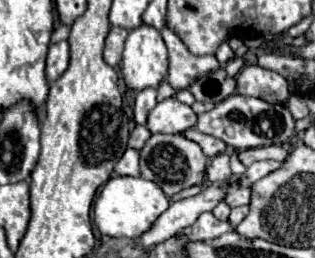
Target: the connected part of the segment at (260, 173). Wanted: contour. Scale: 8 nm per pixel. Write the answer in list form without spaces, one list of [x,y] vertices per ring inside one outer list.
[[[262,160],[262,162],[254,162],[254,164],[246,170],[246,174],[242,176],[242,180],[240,180],[236,186],[252,186],[256,180],[260,180],[260,178],[264,178],[266,174],[278,170],[282,164],[284,164],[284,162],[278,162],[278,160]]]

